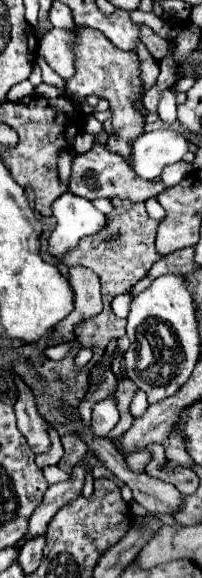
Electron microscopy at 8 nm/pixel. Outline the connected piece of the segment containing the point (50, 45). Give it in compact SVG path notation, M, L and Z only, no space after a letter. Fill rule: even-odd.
M53 28L39 40L37 52L59 76L69 80L75 74L75 46L75 32Z

